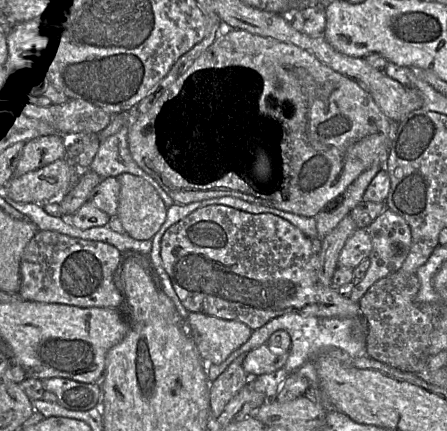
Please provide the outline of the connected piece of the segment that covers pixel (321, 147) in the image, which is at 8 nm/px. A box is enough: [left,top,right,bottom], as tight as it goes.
[127,30,390,217]

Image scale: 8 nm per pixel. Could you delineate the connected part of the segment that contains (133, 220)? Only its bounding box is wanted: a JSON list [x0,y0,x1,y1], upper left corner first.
[117,173,167,240]

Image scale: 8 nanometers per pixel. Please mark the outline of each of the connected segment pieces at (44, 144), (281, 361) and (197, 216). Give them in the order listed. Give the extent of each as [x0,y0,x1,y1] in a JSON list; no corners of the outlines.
[[13,133,66,177],[243,345,289,376],[160,205,361,330]]

